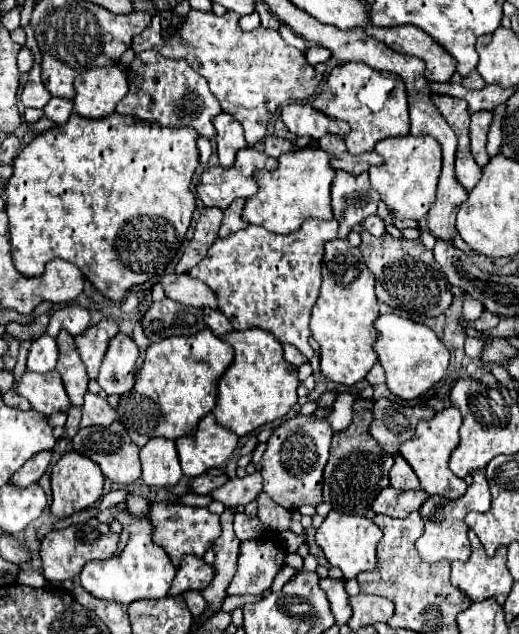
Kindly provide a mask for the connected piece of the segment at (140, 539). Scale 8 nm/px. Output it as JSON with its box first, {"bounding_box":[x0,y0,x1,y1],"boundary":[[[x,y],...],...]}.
{"bounding_box":[81,510,175,604],"boundary":[[[121,510],[117,514],[117,520],[123,522],[123,528],[129,530],[129,542],[121,556],[109,558],[109,560],[93,560],[81,570],[81,584],[83,588],[101,600],[113,600],[121,604],[131,604],[133,600],[141,598],[163,598],[169,592],[169,586],[175,578],[175,566],[169,562],[169,556],[151,542],[153,526],[149,526],[147,514],[141,518],[135,518],[129,514],[129,510]]]}

